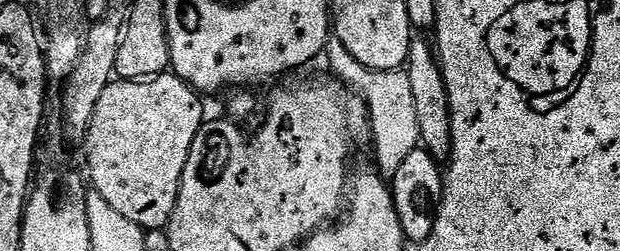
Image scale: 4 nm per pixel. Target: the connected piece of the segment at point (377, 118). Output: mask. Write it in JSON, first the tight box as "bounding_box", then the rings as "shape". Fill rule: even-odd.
{"bounding_box":[323,35,421,179],"shape":[[[336,35],[330,36],[323,57],[324,60],[329,60],[329,65],[333,68],[332,76],[365,100],[369,112],[373,153],[377,156],[376,168],[382,177],[392,179],[395,171],[399,171],[399,166],[403,164],[403,159],[407,159],[407,155],[411,155],[411,151],[421,145],[419,119],[415,116],[415,98],[408,72],[401,69],[375,71],[359,63],[359,59],[355,59],[355,55],[351,55],[351,51],[343,47]]]}

